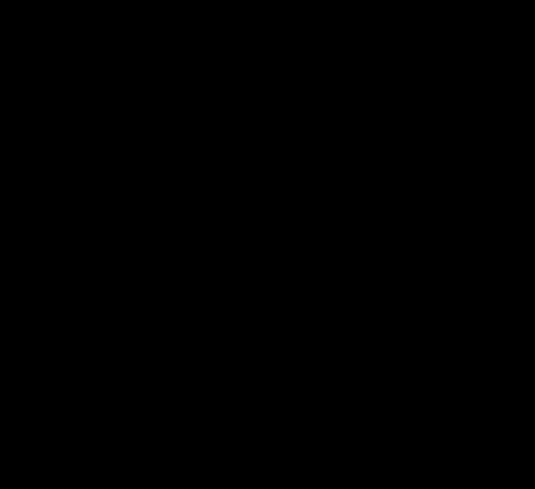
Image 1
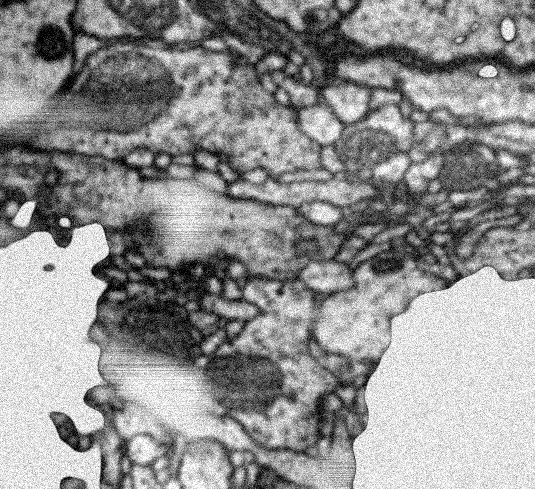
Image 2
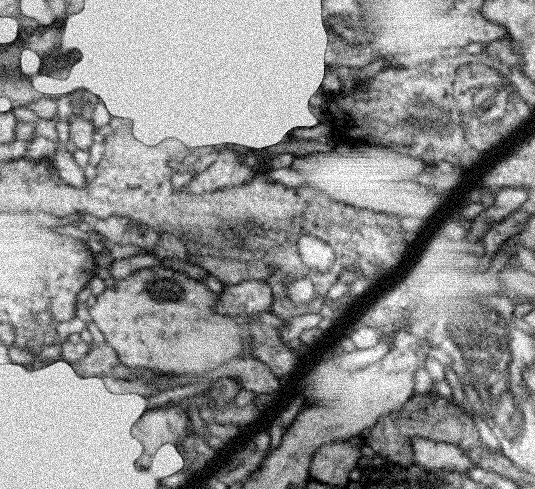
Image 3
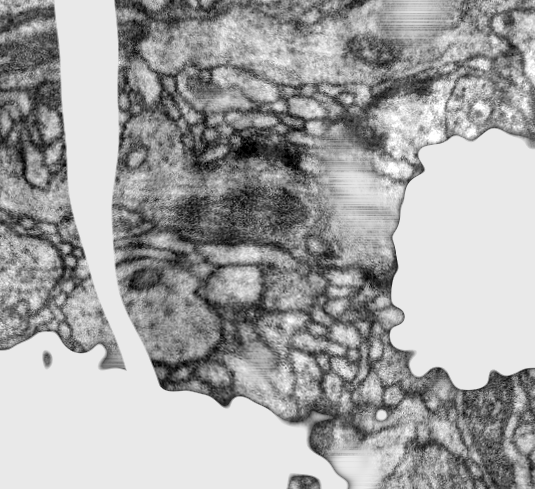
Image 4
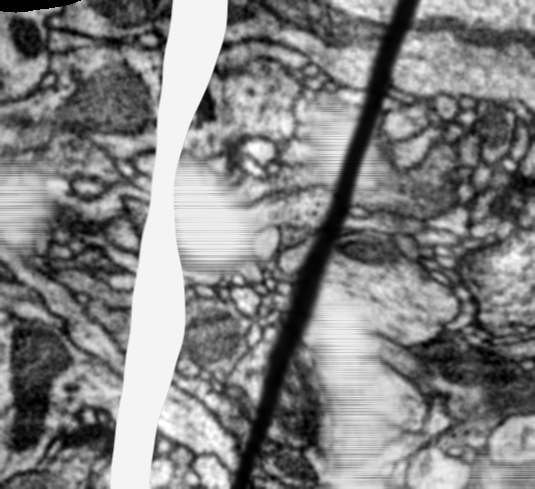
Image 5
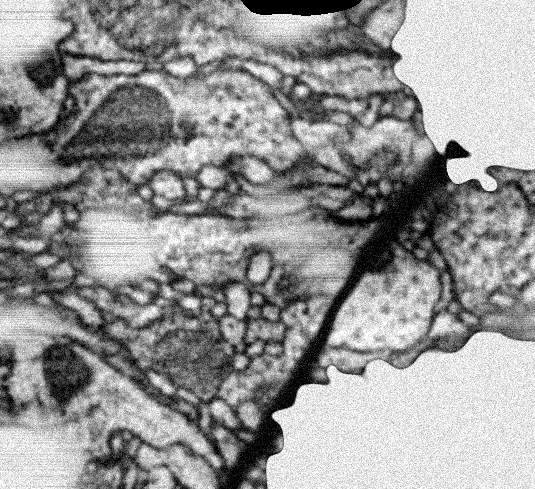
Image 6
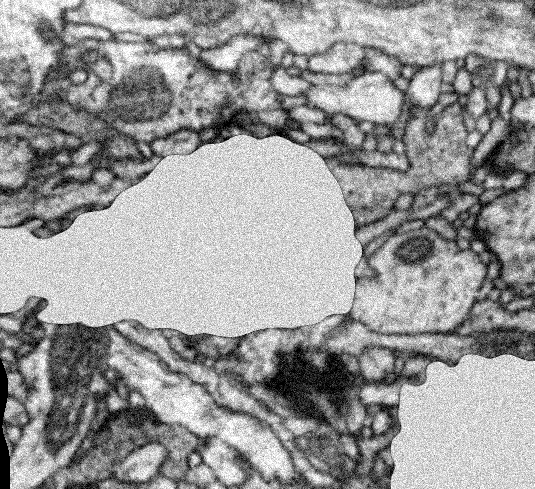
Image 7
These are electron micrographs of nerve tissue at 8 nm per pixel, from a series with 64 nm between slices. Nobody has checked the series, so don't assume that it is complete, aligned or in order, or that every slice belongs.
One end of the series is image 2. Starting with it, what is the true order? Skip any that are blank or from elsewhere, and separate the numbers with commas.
2, 6, 5, 7, 3, 4

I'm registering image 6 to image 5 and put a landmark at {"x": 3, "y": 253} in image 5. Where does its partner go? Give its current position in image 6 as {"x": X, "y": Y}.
{"x": 38, "y": 275}

